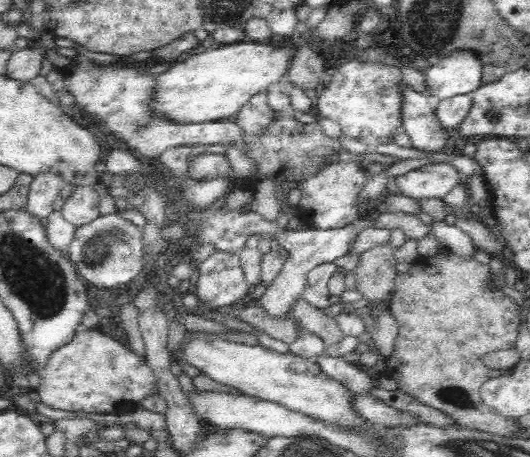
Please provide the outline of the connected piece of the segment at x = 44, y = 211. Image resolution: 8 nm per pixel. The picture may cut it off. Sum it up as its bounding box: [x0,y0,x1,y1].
[25,171,65,223]

